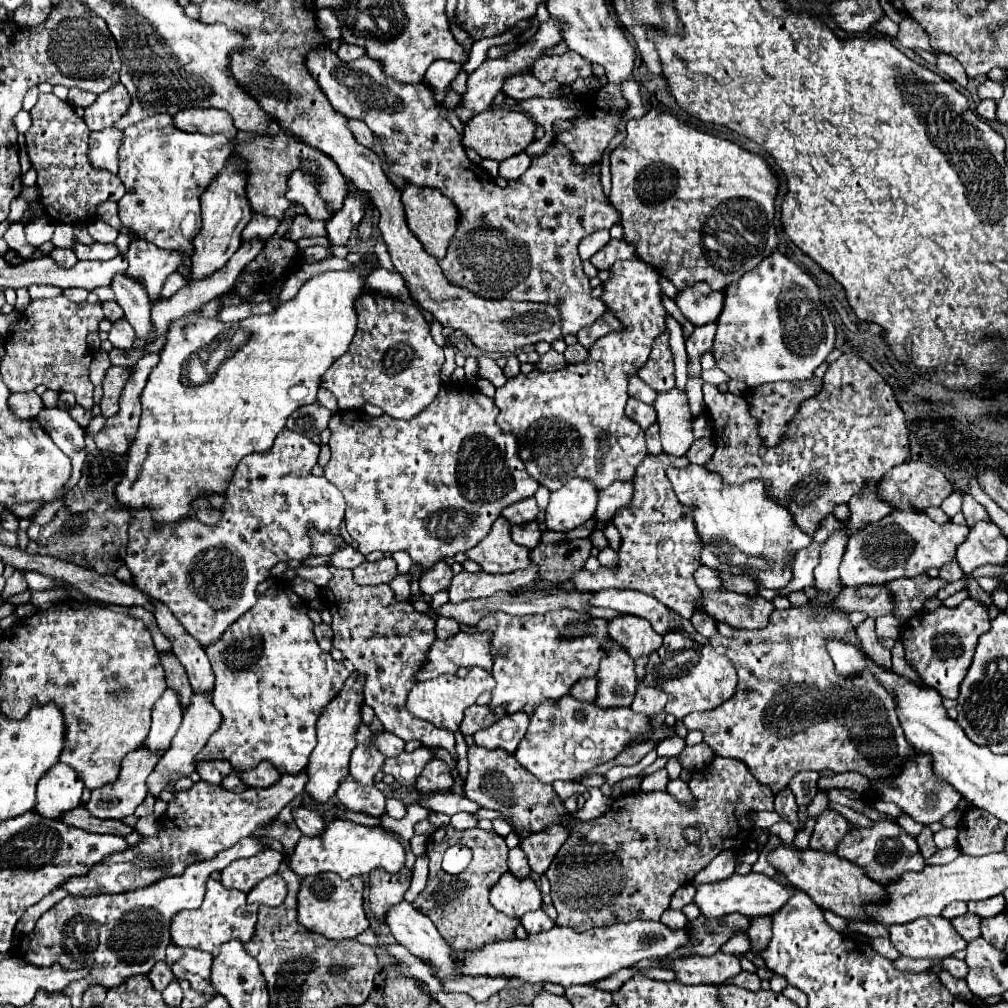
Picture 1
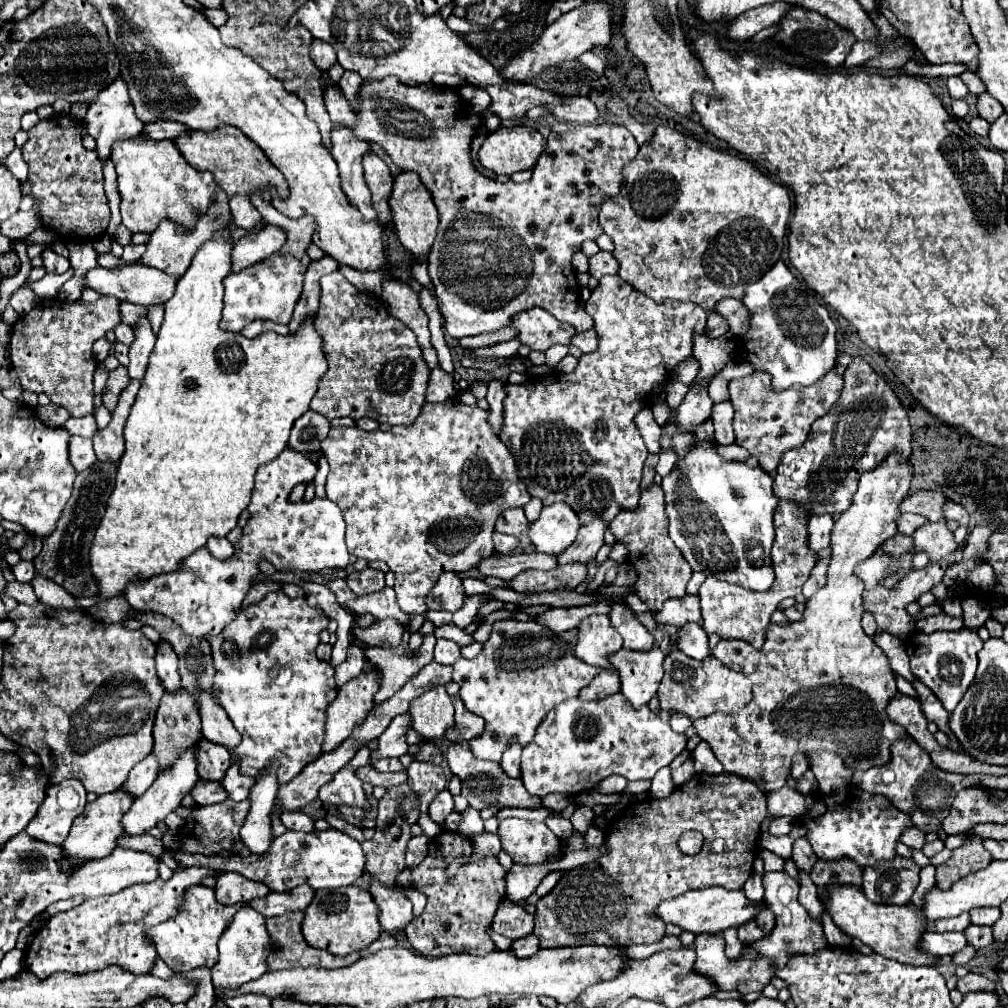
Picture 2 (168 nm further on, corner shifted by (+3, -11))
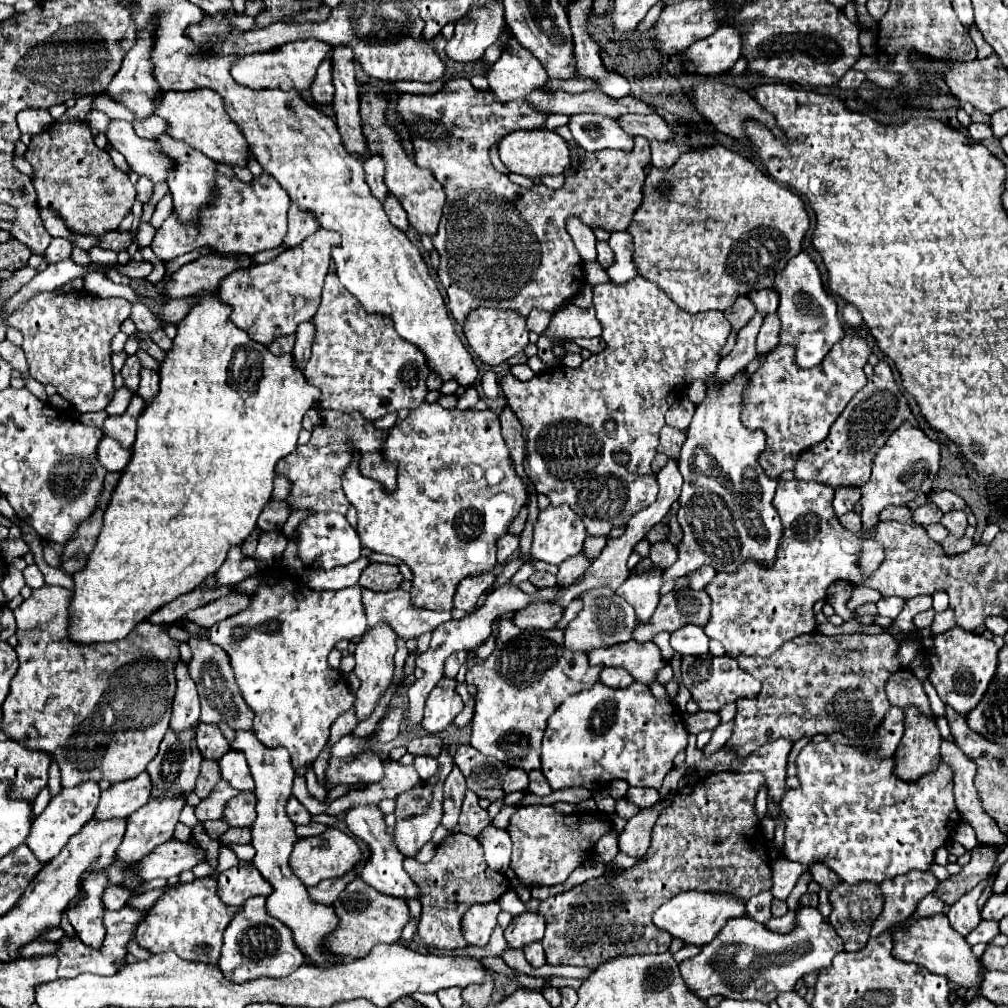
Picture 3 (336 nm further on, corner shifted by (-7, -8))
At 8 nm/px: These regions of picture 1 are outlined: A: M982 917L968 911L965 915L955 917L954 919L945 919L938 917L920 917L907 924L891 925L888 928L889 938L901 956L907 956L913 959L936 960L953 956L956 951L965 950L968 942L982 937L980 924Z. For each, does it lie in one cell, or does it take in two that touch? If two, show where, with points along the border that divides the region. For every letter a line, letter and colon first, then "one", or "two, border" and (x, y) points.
A: two, border (950, 920), (952, 927), (967, 942)

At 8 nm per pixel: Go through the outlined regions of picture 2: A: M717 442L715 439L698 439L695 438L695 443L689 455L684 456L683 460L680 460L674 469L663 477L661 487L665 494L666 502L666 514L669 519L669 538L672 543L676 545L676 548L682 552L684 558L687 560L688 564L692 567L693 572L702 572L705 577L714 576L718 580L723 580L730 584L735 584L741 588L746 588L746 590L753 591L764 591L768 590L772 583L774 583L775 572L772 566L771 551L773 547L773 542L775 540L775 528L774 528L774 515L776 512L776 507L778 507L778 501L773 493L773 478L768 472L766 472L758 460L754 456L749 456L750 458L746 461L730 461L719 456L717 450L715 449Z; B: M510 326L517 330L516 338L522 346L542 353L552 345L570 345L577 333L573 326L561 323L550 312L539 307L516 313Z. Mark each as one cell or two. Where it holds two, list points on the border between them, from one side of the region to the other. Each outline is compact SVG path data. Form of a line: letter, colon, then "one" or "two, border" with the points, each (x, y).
A: one
B: one

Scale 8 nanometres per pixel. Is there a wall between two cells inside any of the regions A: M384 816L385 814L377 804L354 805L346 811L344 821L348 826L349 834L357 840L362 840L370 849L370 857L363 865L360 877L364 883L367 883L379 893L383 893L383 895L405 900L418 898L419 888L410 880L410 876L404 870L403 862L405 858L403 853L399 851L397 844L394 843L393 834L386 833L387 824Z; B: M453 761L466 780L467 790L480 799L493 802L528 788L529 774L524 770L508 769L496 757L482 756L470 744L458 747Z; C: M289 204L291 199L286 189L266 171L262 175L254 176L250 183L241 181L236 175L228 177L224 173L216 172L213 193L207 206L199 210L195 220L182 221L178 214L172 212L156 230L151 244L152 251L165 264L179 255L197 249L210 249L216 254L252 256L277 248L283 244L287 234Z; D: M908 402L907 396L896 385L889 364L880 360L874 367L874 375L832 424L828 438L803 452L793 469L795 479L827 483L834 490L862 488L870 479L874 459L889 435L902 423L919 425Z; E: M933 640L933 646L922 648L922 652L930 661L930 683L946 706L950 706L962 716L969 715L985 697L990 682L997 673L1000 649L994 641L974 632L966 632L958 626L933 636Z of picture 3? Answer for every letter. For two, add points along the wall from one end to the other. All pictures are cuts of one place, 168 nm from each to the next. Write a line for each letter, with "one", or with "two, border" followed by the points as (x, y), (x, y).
A: one
B: one
C: one
D: one
E: one

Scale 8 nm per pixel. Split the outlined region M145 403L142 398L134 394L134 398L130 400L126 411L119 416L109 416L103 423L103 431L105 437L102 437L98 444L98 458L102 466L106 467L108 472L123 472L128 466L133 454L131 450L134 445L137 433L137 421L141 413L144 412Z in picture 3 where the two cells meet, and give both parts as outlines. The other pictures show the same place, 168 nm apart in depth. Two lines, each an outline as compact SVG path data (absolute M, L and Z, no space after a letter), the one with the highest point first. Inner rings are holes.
M134 394L126 411L119 416L109 416L103 423L105 435L118 441L124 448L131 449L137 433L137 421L144 412L145 403L142 398Z
M108 435L102 437L100 444L98 444L99 461L108 472L123 472L131 460L132 454L133 450L122 447L118 441L111 439Z

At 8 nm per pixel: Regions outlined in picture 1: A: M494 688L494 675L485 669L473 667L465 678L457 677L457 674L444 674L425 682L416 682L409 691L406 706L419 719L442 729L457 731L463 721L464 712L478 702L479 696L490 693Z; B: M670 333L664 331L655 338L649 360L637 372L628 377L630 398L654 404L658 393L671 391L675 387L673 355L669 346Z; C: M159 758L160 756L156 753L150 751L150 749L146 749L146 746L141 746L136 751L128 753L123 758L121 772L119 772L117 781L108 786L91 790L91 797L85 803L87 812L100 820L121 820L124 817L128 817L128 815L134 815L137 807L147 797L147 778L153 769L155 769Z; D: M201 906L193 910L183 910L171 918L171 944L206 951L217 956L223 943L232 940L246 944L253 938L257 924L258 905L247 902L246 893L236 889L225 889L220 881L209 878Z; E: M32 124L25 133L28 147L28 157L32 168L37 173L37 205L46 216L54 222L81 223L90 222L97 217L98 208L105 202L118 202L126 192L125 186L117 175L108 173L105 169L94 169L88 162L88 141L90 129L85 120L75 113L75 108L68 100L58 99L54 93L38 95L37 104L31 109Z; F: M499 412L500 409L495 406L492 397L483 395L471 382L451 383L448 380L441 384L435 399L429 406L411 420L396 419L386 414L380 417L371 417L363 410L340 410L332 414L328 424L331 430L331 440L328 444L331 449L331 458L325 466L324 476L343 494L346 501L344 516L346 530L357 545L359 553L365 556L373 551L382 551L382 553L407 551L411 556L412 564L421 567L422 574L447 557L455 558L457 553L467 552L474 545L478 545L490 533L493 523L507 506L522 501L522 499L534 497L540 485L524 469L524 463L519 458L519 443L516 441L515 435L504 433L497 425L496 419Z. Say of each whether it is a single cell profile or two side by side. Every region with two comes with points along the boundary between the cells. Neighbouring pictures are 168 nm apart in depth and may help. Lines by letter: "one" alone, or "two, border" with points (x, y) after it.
A: one
B: two, border (636, 375), (647, 384), (658, 392)
C: one
D: one
E: one
F: one

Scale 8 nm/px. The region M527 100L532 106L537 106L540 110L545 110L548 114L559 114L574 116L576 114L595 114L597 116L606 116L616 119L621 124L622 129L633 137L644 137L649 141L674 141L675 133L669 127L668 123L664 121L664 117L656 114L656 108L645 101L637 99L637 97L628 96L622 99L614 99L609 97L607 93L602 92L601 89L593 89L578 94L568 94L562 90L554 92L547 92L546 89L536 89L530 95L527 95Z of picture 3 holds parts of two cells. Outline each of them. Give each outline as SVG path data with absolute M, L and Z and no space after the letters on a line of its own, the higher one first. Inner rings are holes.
M536 89L527 100L532 106L545 110L548 114L574 116L576 114L595 114L612 119L626 116L626 114L653 115L656 108L637 97L628 96L622 99L609 97L601 89L593 89L578 94L568 94L562 90L547 92L546 89Z
M626 114L617 121L622 129L633 137L644 137L649 141L674 141L675 133L660 115Z

